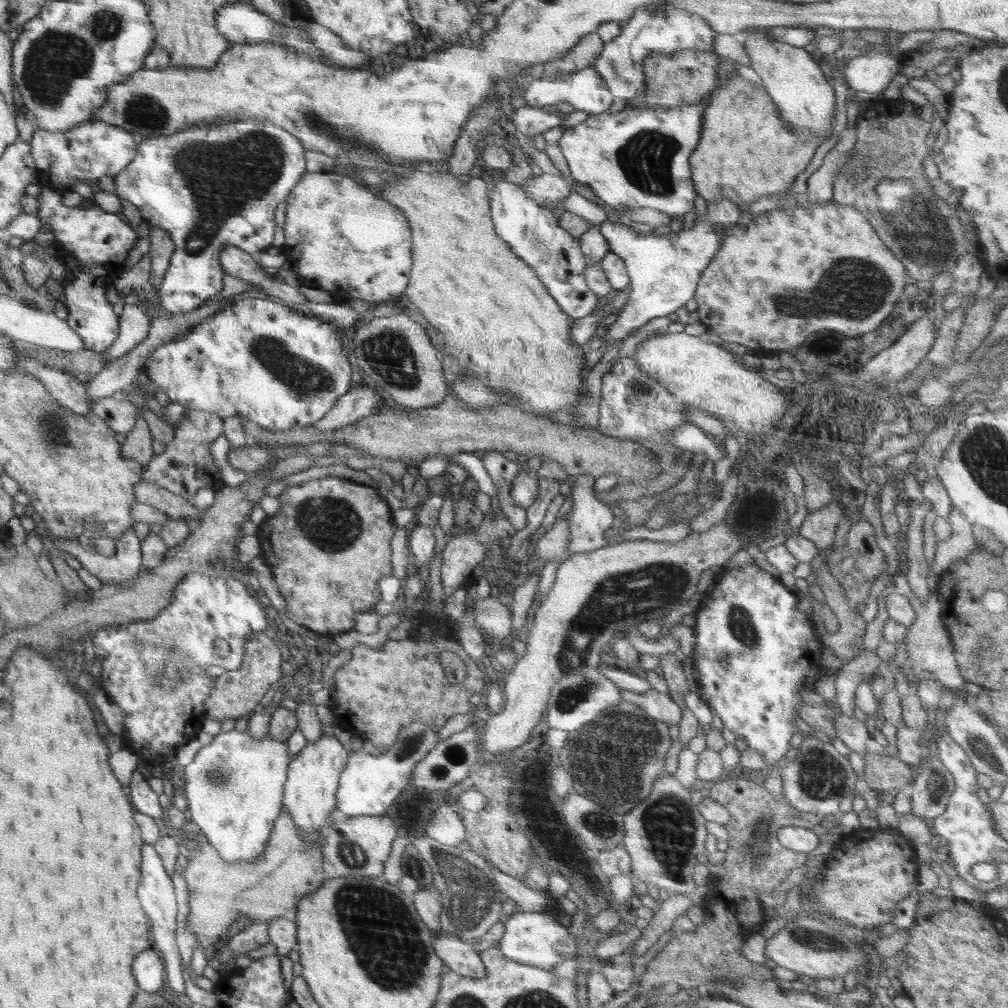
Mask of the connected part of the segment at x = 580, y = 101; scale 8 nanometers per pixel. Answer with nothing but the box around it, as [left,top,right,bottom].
[521,65,615,115]

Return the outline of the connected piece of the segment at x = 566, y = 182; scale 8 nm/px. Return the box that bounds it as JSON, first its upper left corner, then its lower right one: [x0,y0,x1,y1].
[520,173,576,204]

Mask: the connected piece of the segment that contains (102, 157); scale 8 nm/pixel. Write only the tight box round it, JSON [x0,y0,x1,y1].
[30,121,136,193]

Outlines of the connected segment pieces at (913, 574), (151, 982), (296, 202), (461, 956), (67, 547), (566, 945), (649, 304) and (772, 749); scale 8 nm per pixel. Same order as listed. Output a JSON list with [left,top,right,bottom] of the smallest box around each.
[[904,501,931,602],[134,948,166,992],[280,171,412,306],[433,931,487,979],[51,528,141,586],[498,910,577,970],[599,200,740,347],[692,564,824,770]]

